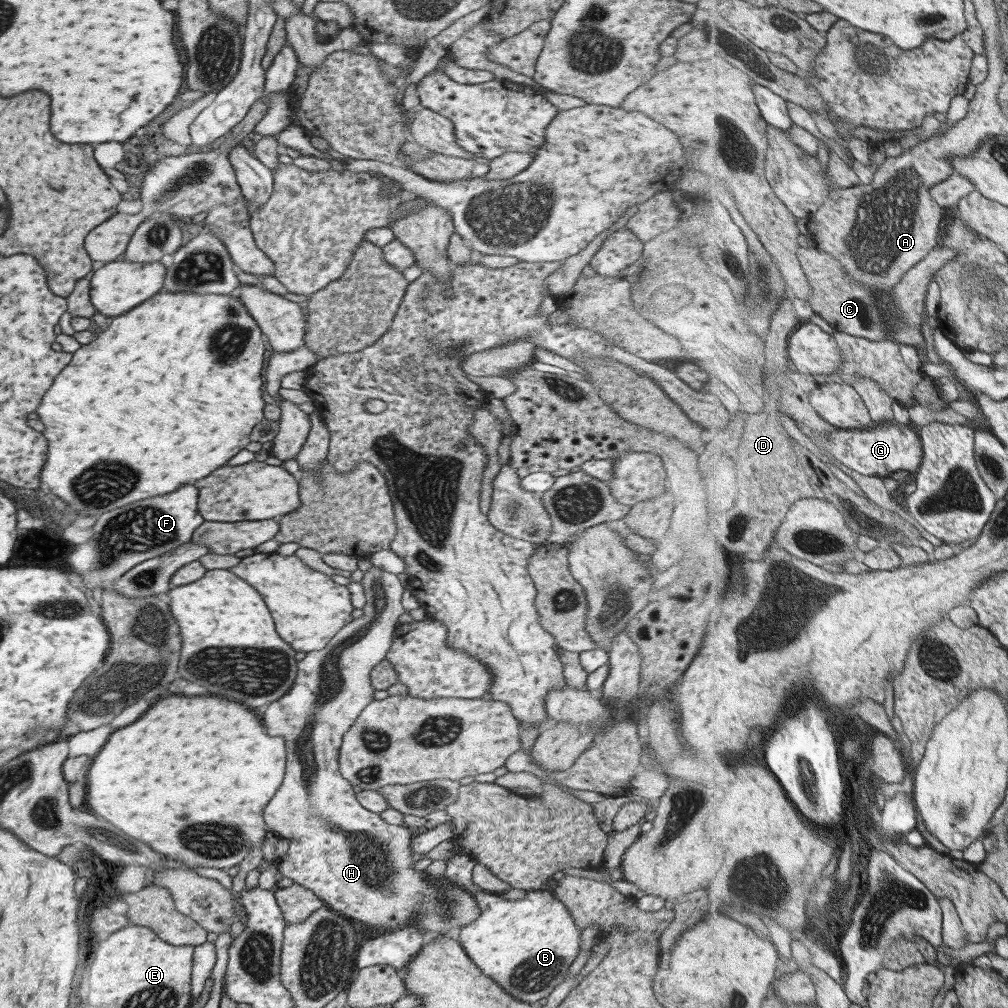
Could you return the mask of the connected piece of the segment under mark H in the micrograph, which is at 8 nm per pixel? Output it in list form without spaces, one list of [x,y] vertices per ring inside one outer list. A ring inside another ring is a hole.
[[[372,566],[364,573],[361,584],[366,600],[362,608],[364,615],[354,619],[322,650],[308,652],[304,659],[298,661],[292,686],[282,698],[272,702],[262,716],[268,726],[266,732],[270,732],[270,736],[282,736],[286,740],[288,752],[284,782],[264,808],[264,820],[268,830],[278,832],[289,844],[287,853],[276,861],[280,874],[314,891],[331,910],[384,932],[412,922],[426,937],[442,934],[458,940],[460,930],[482,914],[474,897],[476,892],[464,889],[462,885],[456,885],[446,878],[444,881],[435,881],[426,871],[415,870],[412,866],[421,855],[412,851],[410,844],[417,832],[404,824],[388,824],[380,817],[380,813],[360,805],[352,783],[339,770],[339,752],[344,734],[364,708],[374,701],[375,688],[372,687],[371,672],[390,650],[398,619],[406,612],[402,607],[406,586],[398,579],[398,575]]]

